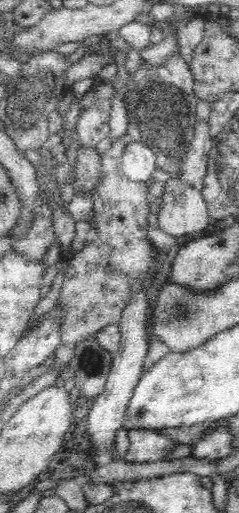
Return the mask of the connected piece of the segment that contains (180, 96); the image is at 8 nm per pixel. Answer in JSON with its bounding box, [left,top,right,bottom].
[127,53,199,178]

